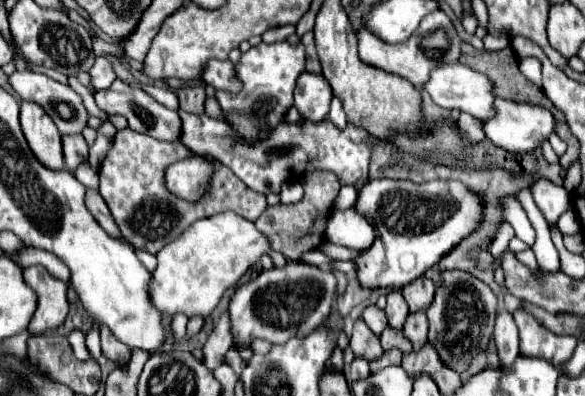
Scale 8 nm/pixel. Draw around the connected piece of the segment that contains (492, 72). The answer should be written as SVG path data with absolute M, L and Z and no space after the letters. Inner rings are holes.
M467 45L467 53L461 53L461 63L469 65L471 69L483 73L489 77L493 85L493 95L501 99L511 99L515 103L529 103L529 105L541 105L549 111L553 111L553 103L539 91L529 79L523 77L523 73L517 67L517 57L511 47L489 53L489 51L475 51Z

